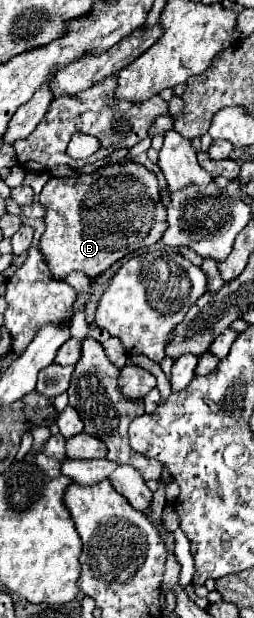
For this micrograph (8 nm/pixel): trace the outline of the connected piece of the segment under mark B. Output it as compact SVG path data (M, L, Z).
M117 163L105 165L91 175L71 175L71 177L51 177L39 201L47 207L45 211L45 233L41 237L41 251L47 257L47 265L55 279L63 279L71 271L83 271L87 277L97 277L107 271L115 261L131 255L137 249L155 245L167 223L165 223L165 207L161 205L161 193L157 185L157 177L151 169L141 163Z

